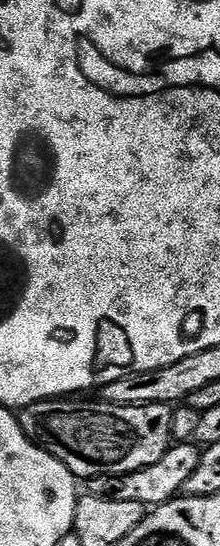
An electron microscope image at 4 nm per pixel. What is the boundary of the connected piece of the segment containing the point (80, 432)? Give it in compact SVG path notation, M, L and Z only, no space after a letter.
M49 400L35 402L19 411L20 427L30 441L50 452L77 479L87 480L103 474L129 474L150 464L158 464L173 446L172 406L146 404L119 406L113 402Z

